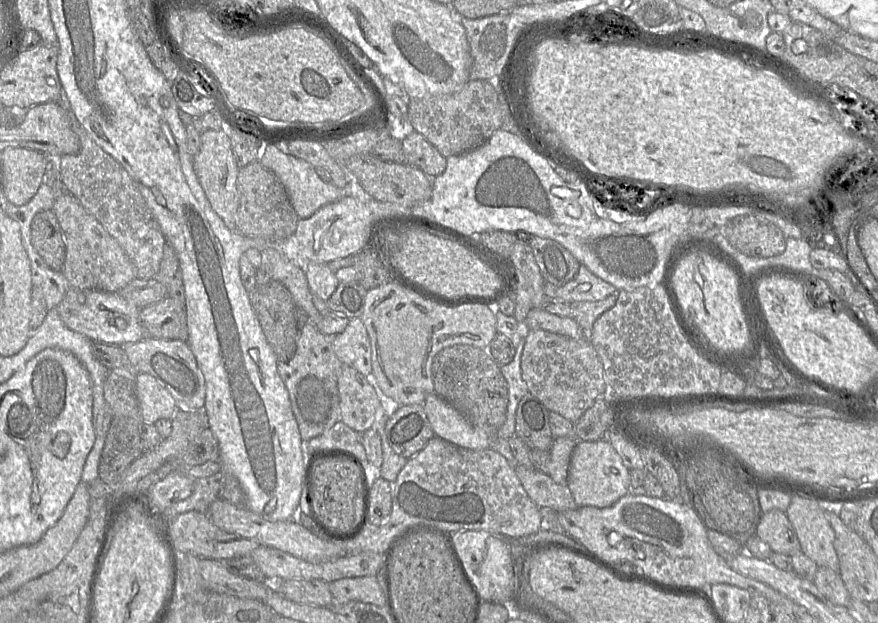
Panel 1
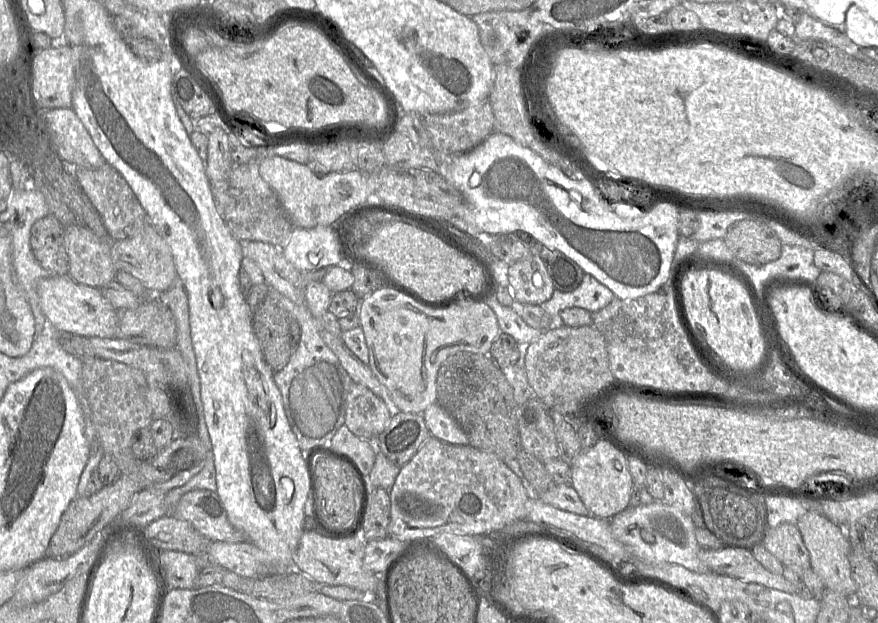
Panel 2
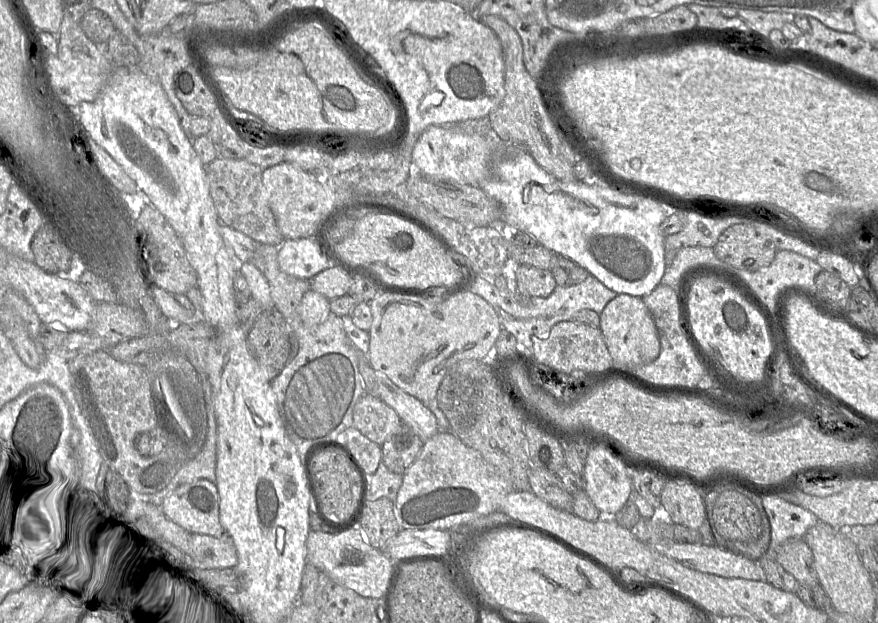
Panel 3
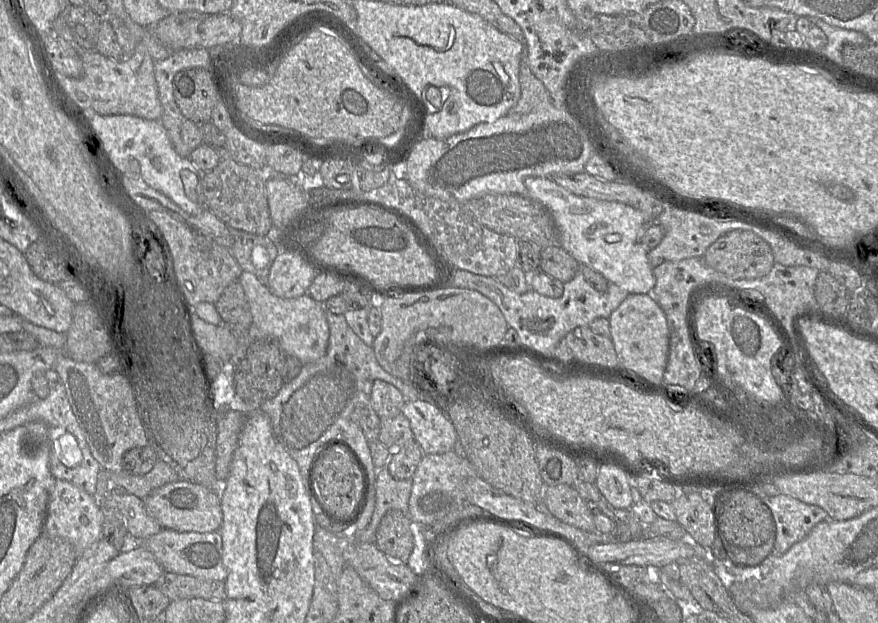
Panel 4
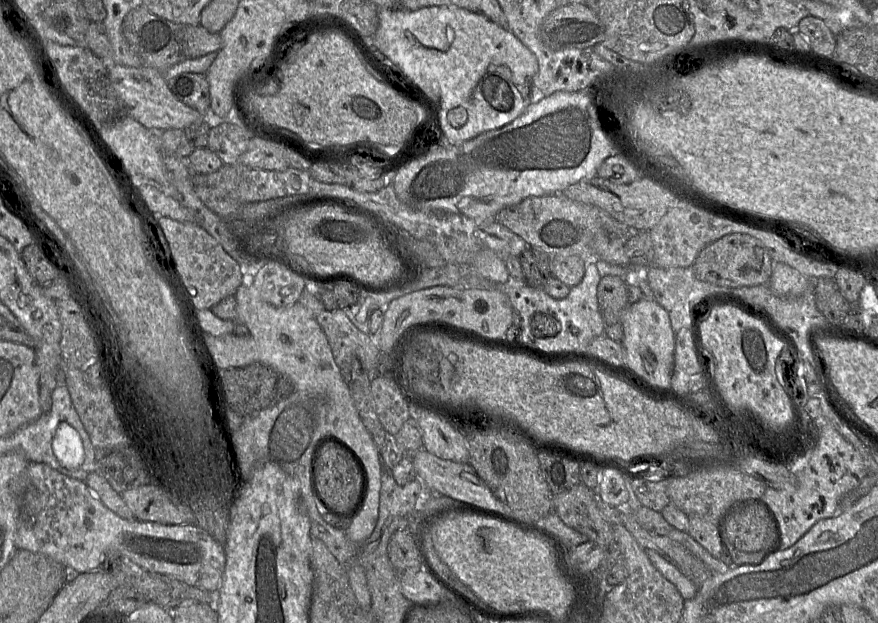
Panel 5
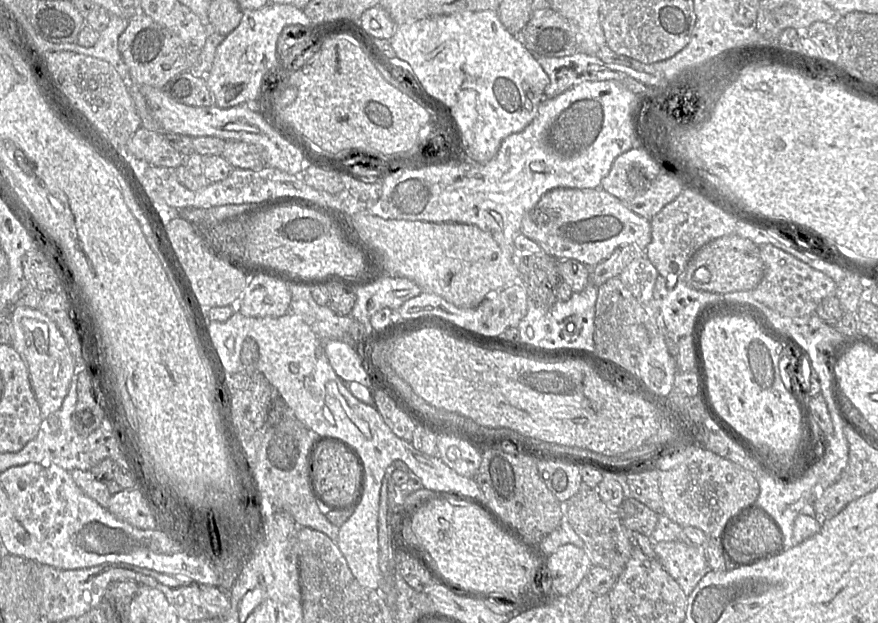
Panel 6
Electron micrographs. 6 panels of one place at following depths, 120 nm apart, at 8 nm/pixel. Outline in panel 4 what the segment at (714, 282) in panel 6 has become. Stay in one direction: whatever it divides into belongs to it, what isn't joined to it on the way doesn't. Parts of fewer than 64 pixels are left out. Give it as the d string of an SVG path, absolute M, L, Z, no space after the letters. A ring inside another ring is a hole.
M732 230L705 251L704 263L732 279L755 279L770 272L774 256L767 242L748 230Z

